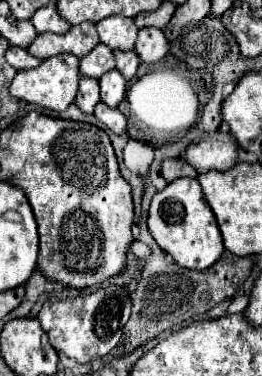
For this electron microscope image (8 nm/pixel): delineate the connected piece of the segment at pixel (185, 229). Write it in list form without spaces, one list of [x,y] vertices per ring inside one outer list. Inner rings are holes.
[[[179,177],[155,193],[149,209],[149,231],[157,245],[187,269],[207,269],[223,253],[223,239],[215,215],[207,207],[199,181],[191,177]]]

